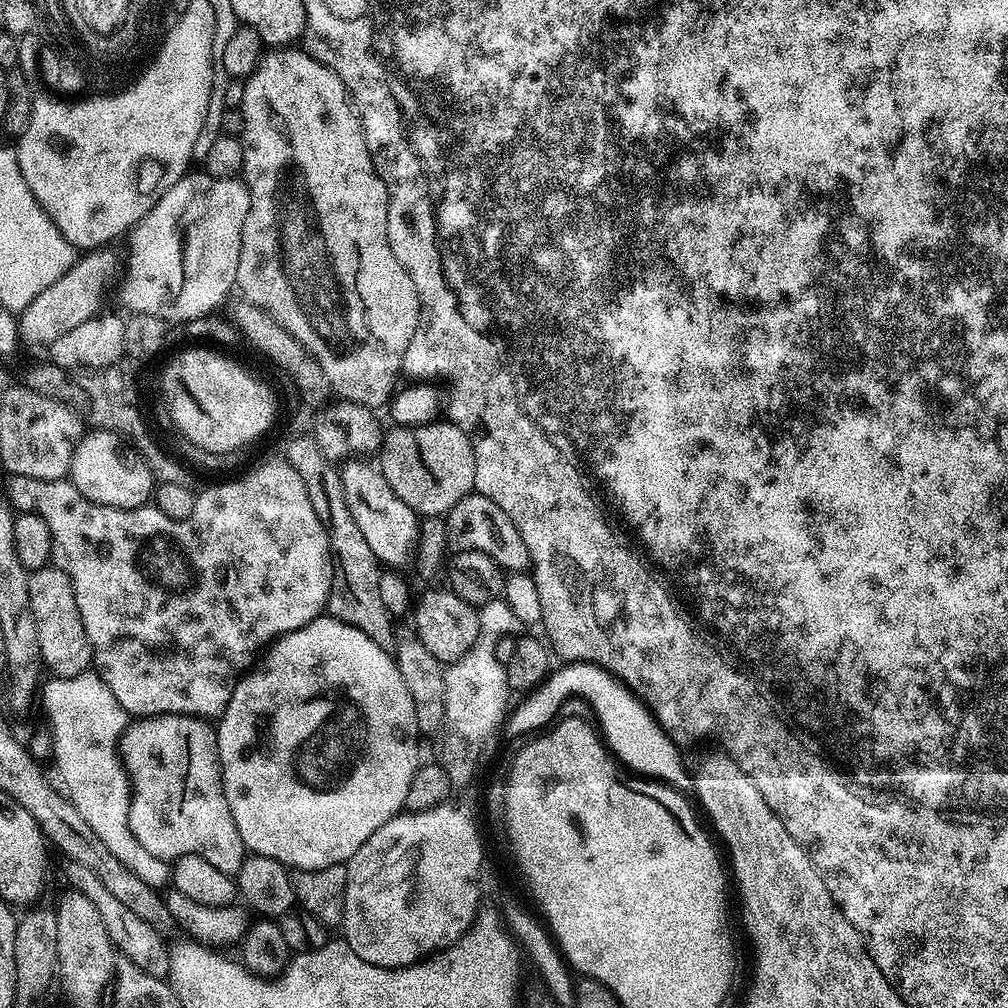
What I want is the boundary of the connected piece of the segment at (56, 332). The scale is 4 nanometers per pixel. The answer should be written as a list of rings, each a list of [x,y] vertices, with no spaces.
[[[88,250],[77,259],[70,270],[54,286],[46,286],[30,306],[18,313],[18,340],[21,345],[29,344],[32,348],[51,346],[55,340],[62,338],[74,326],[89,320],[91,316],[101,311],[100,299],[104,296],[104,287],[112,276],[112,271],[118,268],[118,260],[108,253],[108,250]]]

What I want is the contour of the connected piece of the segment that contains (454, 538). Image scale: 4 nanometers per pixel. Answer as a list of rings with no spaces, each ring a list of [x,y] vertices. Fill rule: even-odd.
[[[469,494],[455,501],[451,505],[448,516],[444,520],[444,525],[448,531],[448,548],[453,553],[458,552],[481,552],[501,568],[509,573],[522,572],[529,567],[528,551],[526,542],[522,542],[522,534],[510,522],[510,518],[490,498],[479,494]]]

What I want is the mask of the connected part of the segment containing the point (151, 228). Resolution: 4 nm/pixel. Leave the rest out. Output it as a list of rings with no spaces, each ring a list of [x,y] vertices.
[[[203,170],[189,171],[181,180],[174,182],[166,194],[162,194],[160,201],[150,209],[143,218],[136,224],[136,227],[127,233],[128,240],[128,261],[123,261],[124,281],[120,284],[120,300],[132,314],[150,314],[179,326],[185,321],[192,319],[202,319],[204,316],[213,315],[217,311],[216,307],[228,296],[228,291],[236,288],[236,275],[238,274],[238,258],[240,257],[240,247],[242,246],[242,222],[246,222],[246,214],[249,210],[248,192],[239,179],[233,178],[223,180],[209,176]]]

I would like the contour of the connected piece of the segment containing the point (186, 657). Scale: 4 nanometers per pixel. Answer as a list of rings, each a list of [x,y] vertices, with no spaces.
[[[287,459],[268,460],[265,464],[258,465],[253,472],[246,473],[241,480],[232,480],[229,484],[216,484],[213,488],[206,489],[204,493],[201,491],[194,502],[194,514],[190,514],[190,518],[186,518],[185,520],[166,518],[166,514],[162,514],[154,506],[145,506],[143,508],[111,508],[110,506],[95,504],[86,499],[73,486],[71,479],[68,478],[63,480],[39,480],[38,478],[9,475],[7,479],[8,494],[6,494],[6,500],[8,504],[17,513],[36,512],[42,518],[42,522],[46,522],[46,526],[50,528],[50,542],[52,543],[51,563],[55,567],[61,568],[70,578],[70,586],[74,586],[74,602],[78,602],[78,614],[82,614],[82,626],[86,626],[86,638],[92,647],[94,670],[102,678],[102,682],[106,682],[106,686],[110,686],[111,692],[114,693],[114,698],[118,698],[118,702],[123,706],[124,711],[128,713],[129,717],[143,718],[145,716],[165,716],[166,714],[182,714],[183,716],[199,716],[201,718],[219,718],[223,716],[226,706],[232,697],[232,691],[240,681],[241,675],[247,673],[253,667],[254,661],[261,655],[262,650],[267,649],[273,640],[278,640],[286,633],[306,626],[311,620],[317,620],[328,607],[328,595],[332,589],[332,573],[334,571],[332,551],[328,545],[328,530],[325,521],[323,519],[320,521],[320,516],[316,513],[315,506],[312,505],[312,496],[308,493],[308,488],[310,488],[309,481],[304,479],[301,472],[294,470],[294,466],[290,466]]]

